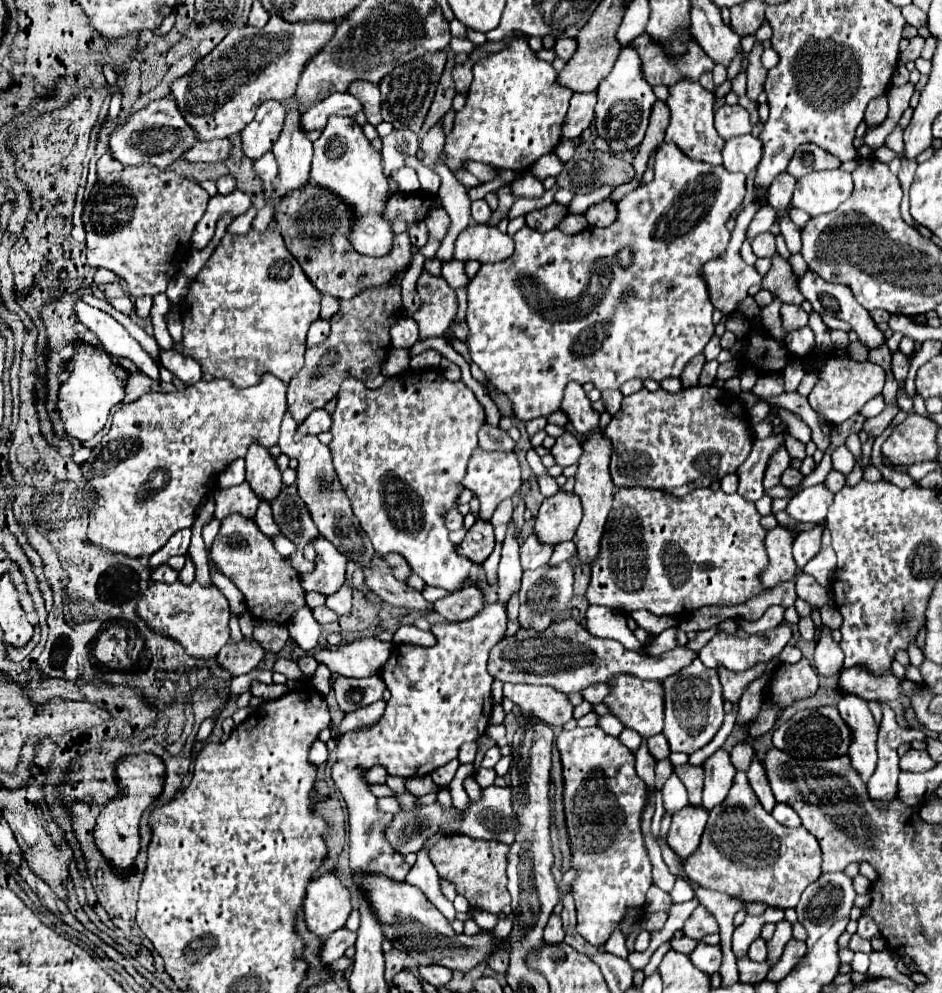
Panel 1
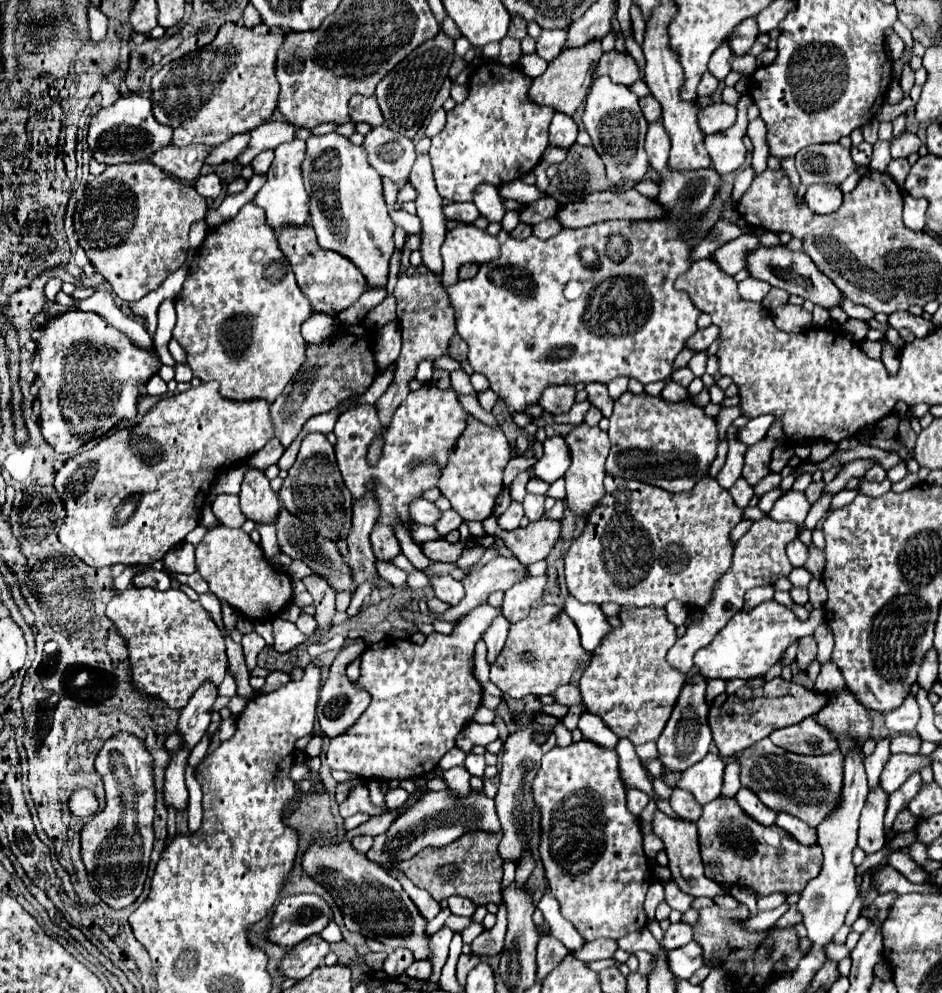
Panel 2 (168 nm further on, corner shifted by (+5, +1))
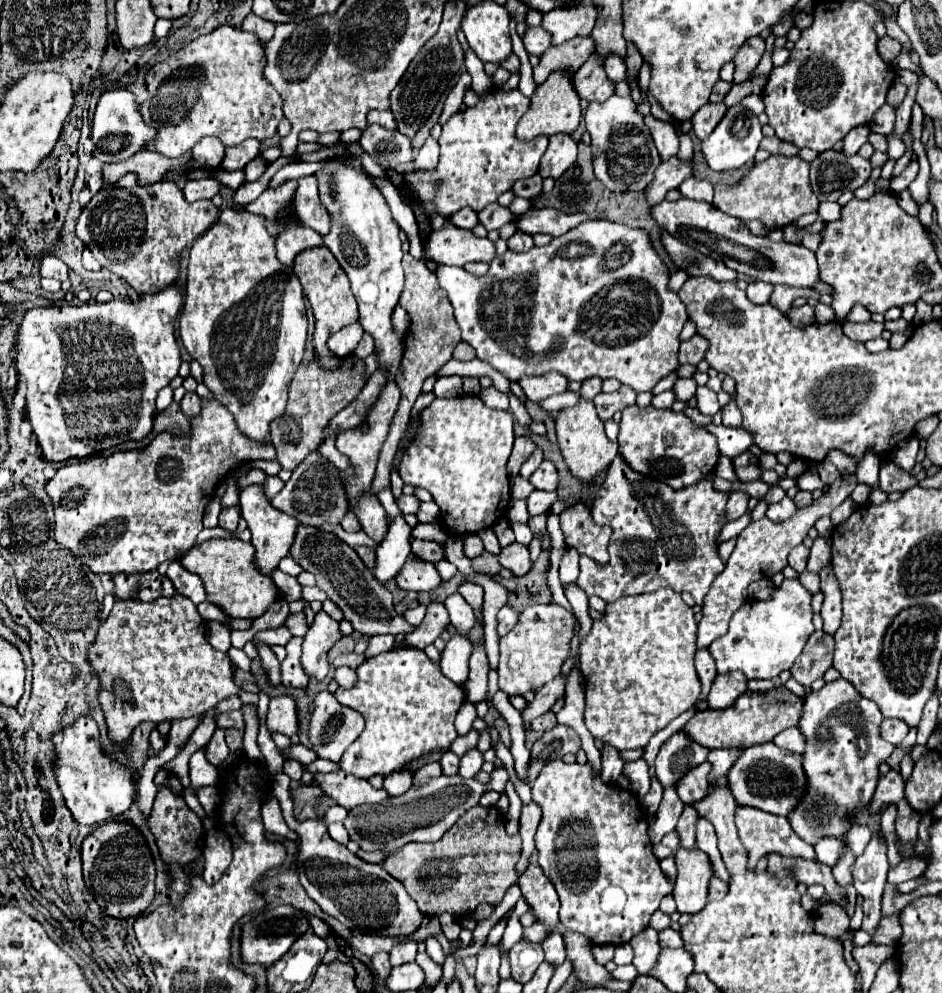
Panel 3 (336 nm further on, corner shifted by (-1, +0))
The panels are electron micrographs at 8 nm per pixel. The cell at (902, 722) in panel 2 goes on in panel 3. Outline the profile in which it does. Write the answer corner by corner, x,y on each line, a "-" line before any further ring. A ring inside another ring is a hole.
885,719
881,723
881,737
885,737
887,741
891,741
895,745
899,745
903,741
907,731
909,731
909,727
899,719

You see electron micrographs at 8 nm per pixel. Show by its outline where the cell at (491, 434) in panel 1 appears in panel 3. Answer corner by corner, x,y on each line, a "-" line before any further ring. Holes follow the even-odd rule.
447,225
447,229
433,231
423,247
423,259
433,259
445,265
463,267
469,261
491,261
495,257
495,243
487,237
477,237
471,229

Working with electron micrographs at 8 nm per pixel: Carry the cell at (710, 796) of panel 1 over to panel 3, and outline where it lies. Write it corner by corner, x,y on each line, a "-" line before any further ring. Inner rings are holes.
703,763
697,765
695,769
691,769
677,785
679,797
683,799
683,803
693,803
693,801
701,801
703,797
707,797
711,793
711,781
709,781
709,773
711,773
711,763

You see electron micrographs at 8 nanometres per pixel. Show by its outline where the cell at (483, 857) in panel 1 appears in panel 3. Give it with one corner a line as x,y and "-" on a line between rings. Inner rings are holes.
473,807
469,809
439,841
433,843
407,843
399,851
387,857
383,867
395,879
403,881
407,893
417,901
421,913
425,915
441,915
443,911
453,917
463,917
475,911
479,903
499,905
505,891
515,883
515,863
519,861
521,839
509,837
503,827
503,815
495,807

